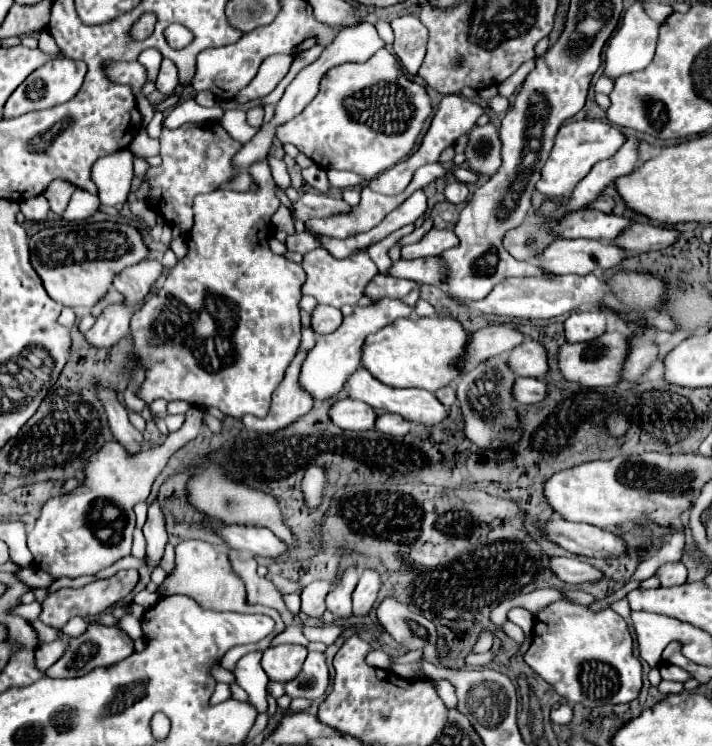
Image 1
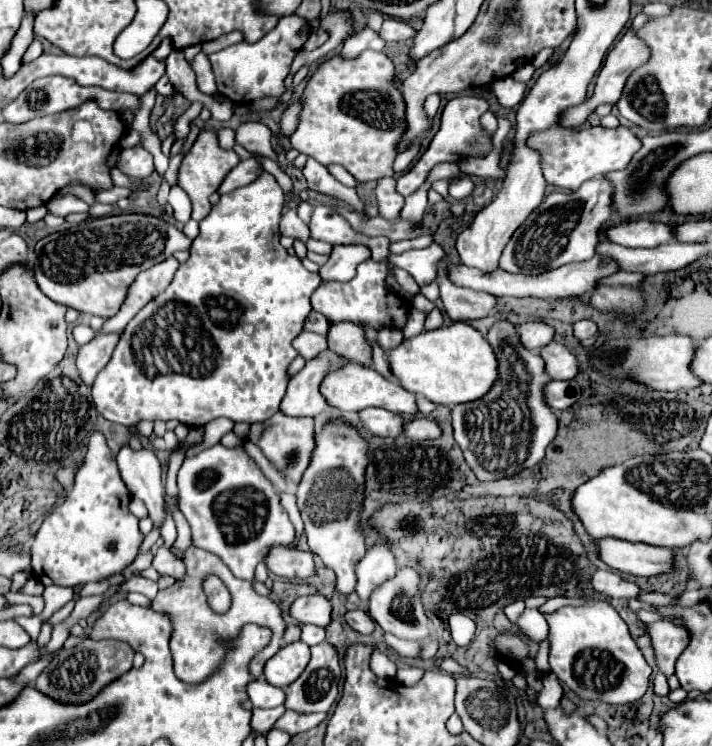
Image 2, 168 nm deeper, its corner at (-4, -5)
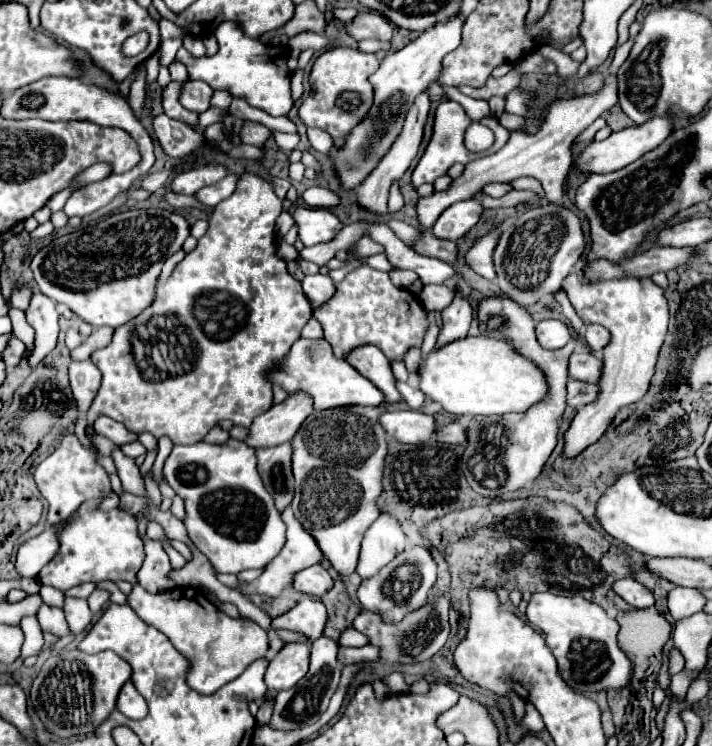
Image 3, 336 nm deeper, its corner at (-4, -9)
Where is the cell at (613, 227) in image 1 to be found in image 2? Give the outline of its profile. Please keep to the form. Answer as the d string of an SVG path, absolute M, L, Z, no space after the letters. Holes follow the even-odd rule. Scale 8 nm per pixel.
M625 220L607 228L609 242L627 248L653 248L671 240L671 226L651 220Z

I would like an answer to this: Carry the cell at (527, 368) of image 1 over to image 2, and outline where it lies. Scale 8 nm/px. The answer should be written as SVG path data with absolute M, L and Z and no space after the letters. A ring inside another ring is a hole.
M549 342L539 350L543 362L545 362L545 372L553 380L569 380L575 378L577 374L577 360L575 356L561 344Z

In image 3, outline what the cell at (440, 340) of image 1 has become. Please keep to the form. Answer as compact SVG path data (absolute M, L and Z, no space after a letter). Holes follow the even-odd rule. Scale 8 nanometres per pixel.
M497 338L455 340L425 358L419 372L419 386L431 400L439 402L455 416L491 416L527 412L533 404L549 396L549 384L537 364L519 354L509 342Z

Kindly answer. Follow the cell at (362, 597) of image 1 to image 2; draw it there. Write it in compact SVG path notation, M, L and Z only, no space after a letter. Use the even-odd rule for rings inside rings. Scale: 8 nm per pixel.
M377 544L367 554L363 560L357 564L357 594L363 602L369 600L373 590L381 586L385 580L393 578L397 574L395 566L395 556L389 552L385 544Z

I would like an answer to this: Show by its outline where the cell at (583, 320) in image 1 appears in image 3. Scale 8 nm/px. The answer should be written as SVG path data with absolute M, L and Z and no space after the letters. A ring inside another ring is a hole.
M591 324L591 326L587 326L585 340L587 340L587 344L591 346L593 352L601 352L601 350L611 342L611 334L609 334L609 330L605 330L603 326Z

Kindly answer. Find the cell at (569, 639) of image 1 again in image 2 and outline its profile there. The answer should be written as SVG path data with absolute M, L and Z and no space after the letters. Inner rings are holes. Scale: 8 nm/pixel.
M589 598L581 606L563 606L553 614L545 614L545 620L549 624L549 668L559 678L559 682L569 686L569 690L573 690L581 700L599 700L605 704L633 704L647 692L651 666L645 662L641 650L631 638L623 618L607 600Z

